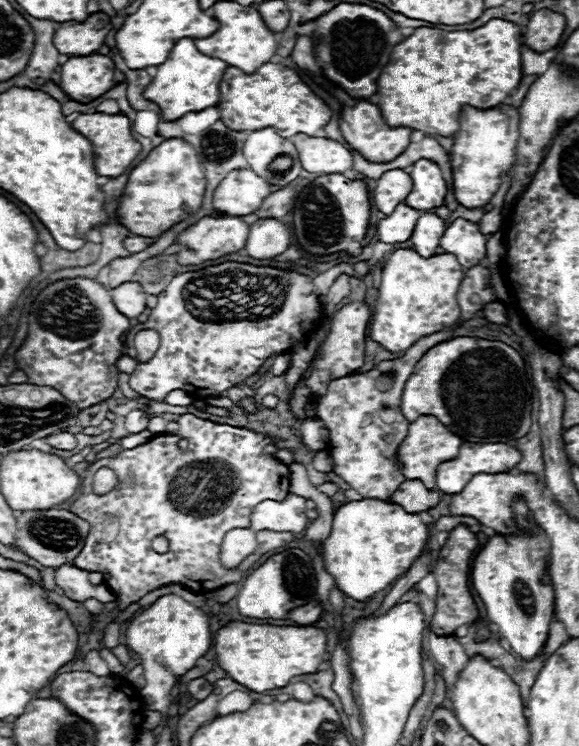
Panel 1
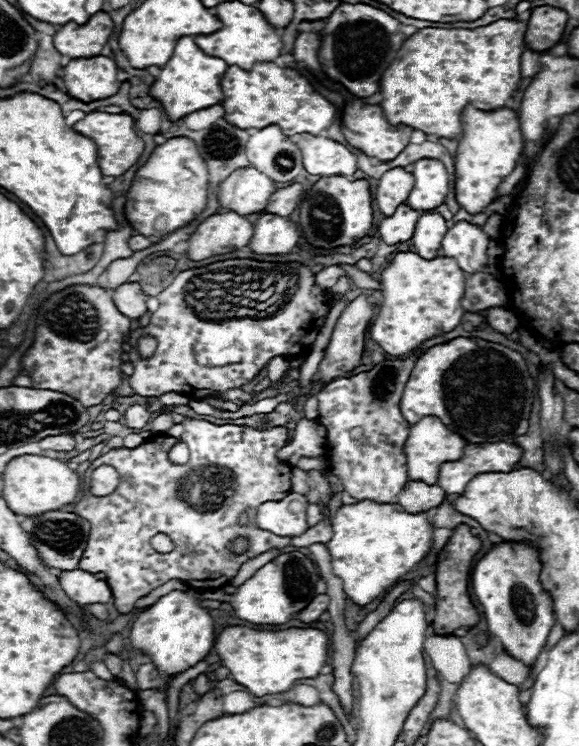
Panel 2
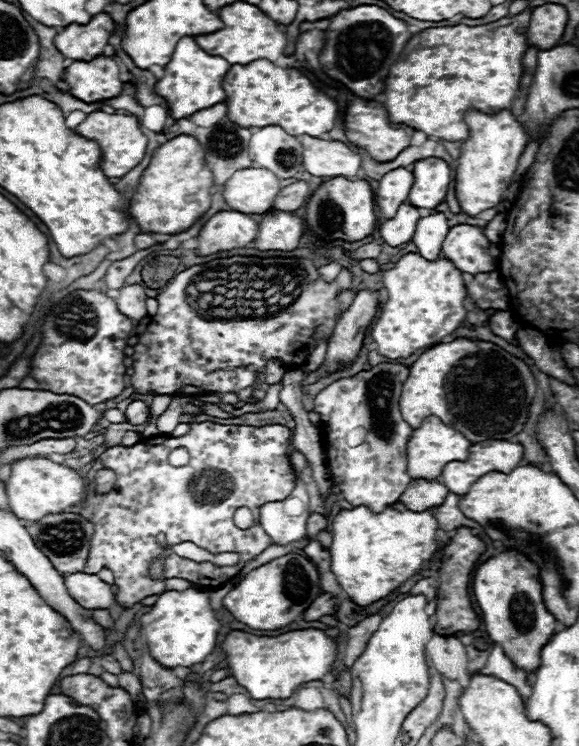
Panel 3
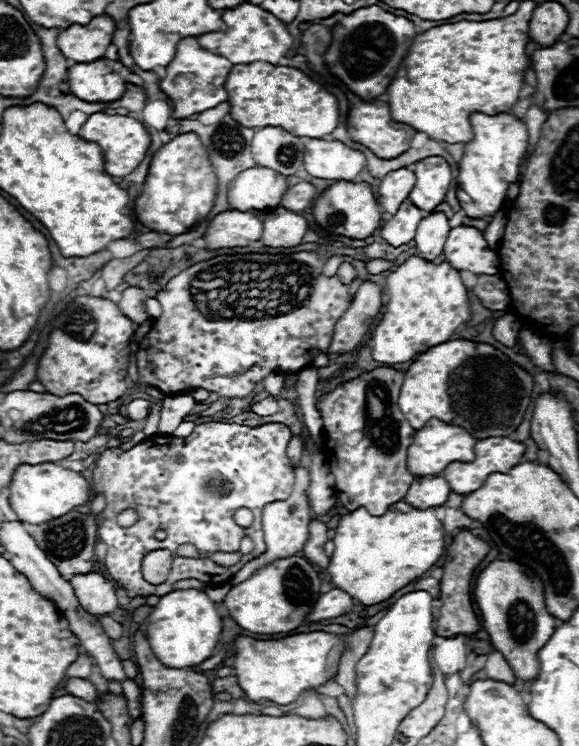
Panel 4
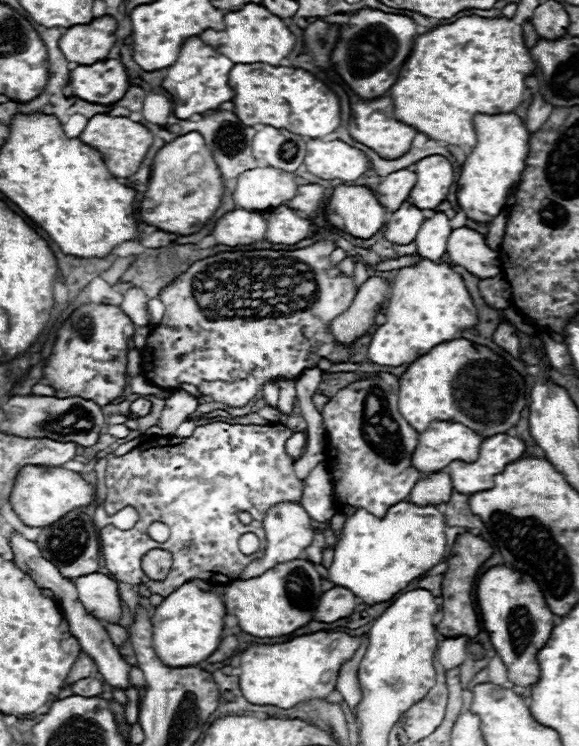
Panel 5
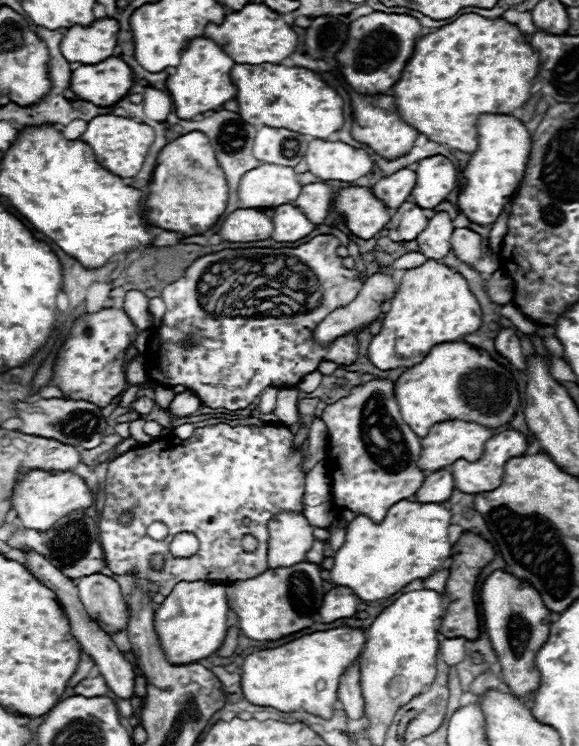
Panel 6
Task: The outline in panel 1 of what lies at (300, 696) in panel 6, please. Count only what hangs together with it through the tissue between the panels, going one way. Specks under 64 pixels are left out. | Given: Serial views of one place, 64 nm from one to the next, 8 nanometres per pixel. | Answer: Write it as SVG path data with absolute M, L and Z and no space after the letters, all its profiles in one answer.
M230 622L216 632L214 650L220 668L226 670L234 682L260 694L288 686L294 676L316 674L324 662L326 634L314 626L258 626Z

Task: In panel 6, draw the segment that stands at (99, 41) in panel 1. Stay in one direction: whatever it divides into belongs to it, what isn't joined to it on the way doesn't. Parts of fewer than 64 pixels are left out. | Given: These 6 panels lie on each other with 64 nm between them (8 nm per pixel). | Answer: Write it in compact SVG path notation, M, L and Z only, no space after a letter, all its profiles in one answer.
M96 20L88 28L70 28L60 44L62 56L68 62L98 64L114 54L118 44L120 24L116 20Z

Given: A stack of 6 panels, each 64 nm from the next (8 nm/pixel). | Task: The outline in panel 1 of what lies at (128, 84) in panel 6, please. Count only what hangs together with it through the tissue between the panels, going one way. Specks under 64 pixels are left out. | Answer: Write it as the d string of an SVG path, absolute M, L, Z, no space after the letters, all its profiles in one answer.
M72 56L62 64L60 88L76 102L92 102L114 86L114 62L108 56Z

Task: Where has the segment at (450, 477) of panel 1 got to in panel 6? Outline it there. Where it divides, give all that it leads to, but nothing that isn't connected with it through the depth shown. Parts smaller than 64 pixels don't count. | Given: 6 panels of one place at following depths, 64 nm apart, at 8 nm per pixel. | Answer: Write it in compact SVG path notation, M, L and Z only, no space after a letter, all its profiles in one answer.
M518 430L500 432L486 442L480 460L476 462L456 460L450 466L454 484L460 492L466 494L490 492L502 484L506 462L514 456L522 456L524 452L526 452L526 436L522 432Z

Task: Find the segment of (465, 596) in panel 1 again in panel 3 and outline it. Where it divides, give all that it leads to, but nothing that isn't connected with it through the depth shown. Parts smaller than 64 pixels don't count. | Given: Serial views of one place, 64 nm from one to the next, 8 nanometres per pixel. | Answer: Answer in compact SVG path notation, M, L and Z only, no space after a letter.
M458 528L456 536L450 538L450 544L442 548L444 562L440 566L440 586L438 586L438 606L436 606L436 622L434 622L434 632L440 636L452 636L456 632L474 632L480 626L480 620L472 608L470 596L468 596L468 584L470 584L470 574L474 570L474 564L478 558L484 554L486 544L476 538L470 528Z

